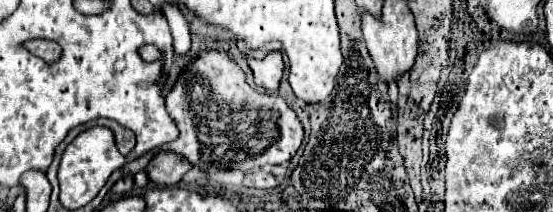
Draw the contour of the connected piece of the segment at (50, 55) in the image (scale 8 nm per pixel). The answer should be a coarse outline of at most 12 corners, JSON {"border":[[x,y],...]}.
{"border":[[41,38],[25,42],[31,54],[55,64],[62,51],[57,42]]}

